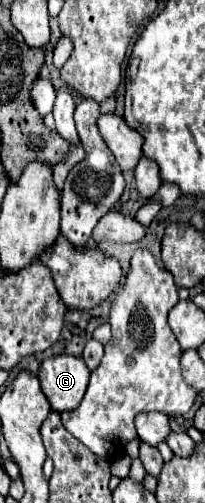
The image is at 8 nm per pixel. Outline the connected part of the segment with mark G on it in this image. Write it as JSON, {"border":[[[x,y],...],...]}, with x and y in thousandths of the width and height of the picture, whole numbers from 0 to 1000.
{"border":[[[263,706],[195,722],[185,753],[254,813],[302,821],[390,805],[429,769],[439,738],[400,710]]]}

